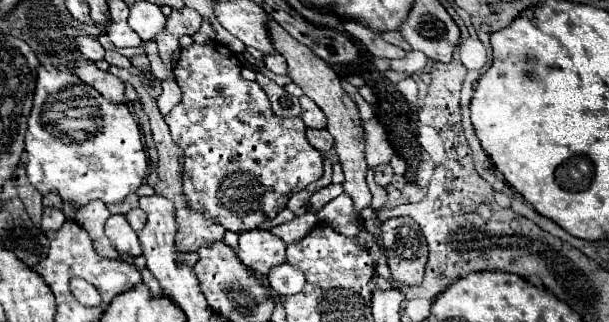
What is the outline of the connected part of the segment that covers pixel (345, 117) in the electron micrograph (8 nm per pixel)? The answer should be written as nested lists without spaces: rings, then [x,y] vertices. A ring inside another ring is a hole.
[[[277,22],[269,24],[269,34],[271,34],[273,42],[275,42],[277,52],[281,52],[281,56],[285,56],[285,60],[287,60],[287,66],[289,66],[287,76],[305,92],[305,96],[315,100],[315,104],[327,116],[327,130],[335,138],[335,150],[337,150],[339,164],[343,166],[343,174],[345,174],[343,190],[353,198],[355,214],[357,214],[357,220],[359,220],[359,234],[355,236],[355,240],[359,242],[359,246],[369,250],[375,244],[375,236],[365,228],[365,220],[361,218],[361,210],[371,206],[373,194],[371,194],[371,190],[367,186],[367,180],[365,180],[365,174],[367,174],[367,164],[365,164],[365,130],[363,130],[363,124],[361,124],[361,116],[359,116],[357,104],[341,88],[341,78],[337,76],[337,72],[325,60],[321,60],[307,46],[303,46],[295,38],[291,38],[287,34],[287,30],[283,30]]]

